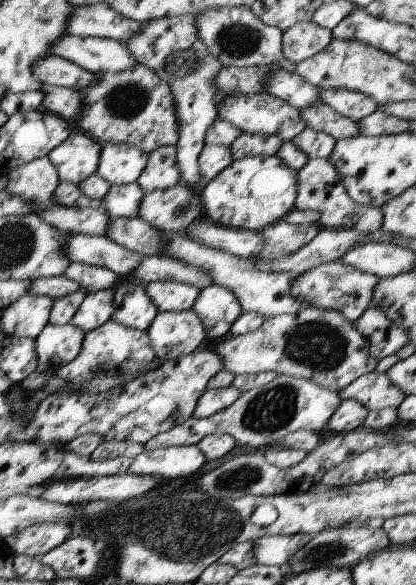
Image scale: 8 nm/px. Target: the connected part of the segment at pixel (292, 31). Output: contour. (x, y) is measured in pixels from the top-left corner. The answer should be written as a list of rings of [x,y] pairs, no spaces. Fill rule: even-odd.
[[[296,22],[282,33],[282,56],[296,64],[320,52],[331,40],[331,31],[308,22]]]

